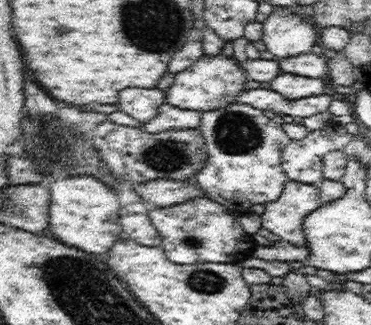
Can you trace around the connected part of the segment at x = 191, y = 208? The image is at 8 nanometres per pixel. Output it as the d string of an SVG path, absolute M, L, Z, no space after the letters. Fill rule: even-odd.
M207 195L173 204L169 207L150 207L150 219L159 231L162 242L160 246L164 248L165 254L169 256L171 262L177 264L195 264L202 262L216 263L237 263L246 258L253 257L252 250L257 246L252 235L245 232L240 223L240 214L231 212L222 204L211 200Z

